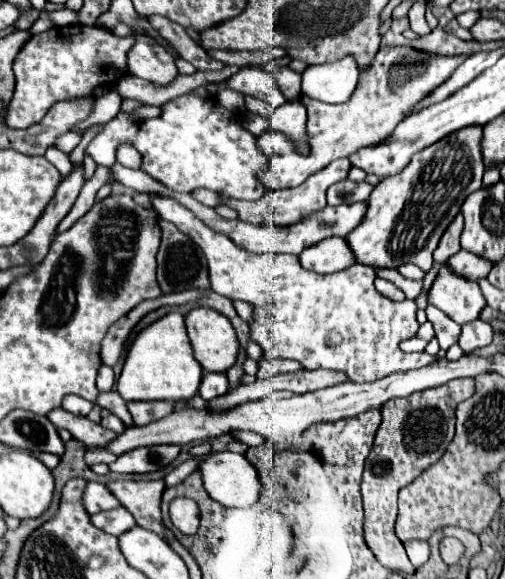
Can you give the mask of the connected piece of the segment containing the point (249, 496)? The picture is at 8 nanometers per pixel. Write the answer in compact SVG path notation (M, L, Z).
M232 451L210 453L210 455L206 455L206 459L200 461L198 471L202 475L202 483L204 483L204 489L208 491L208 495L224 507L250 507L260 497L262 485L256 475L256 469L240 453L232 453Z

